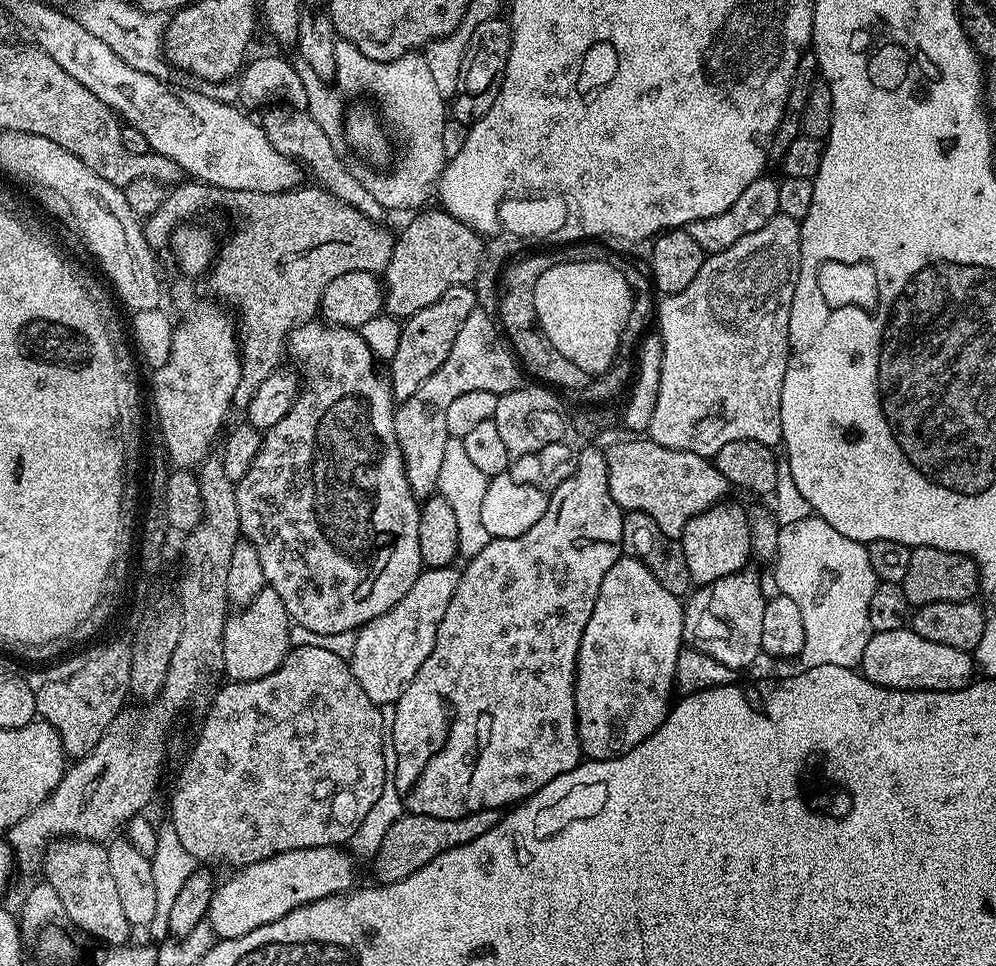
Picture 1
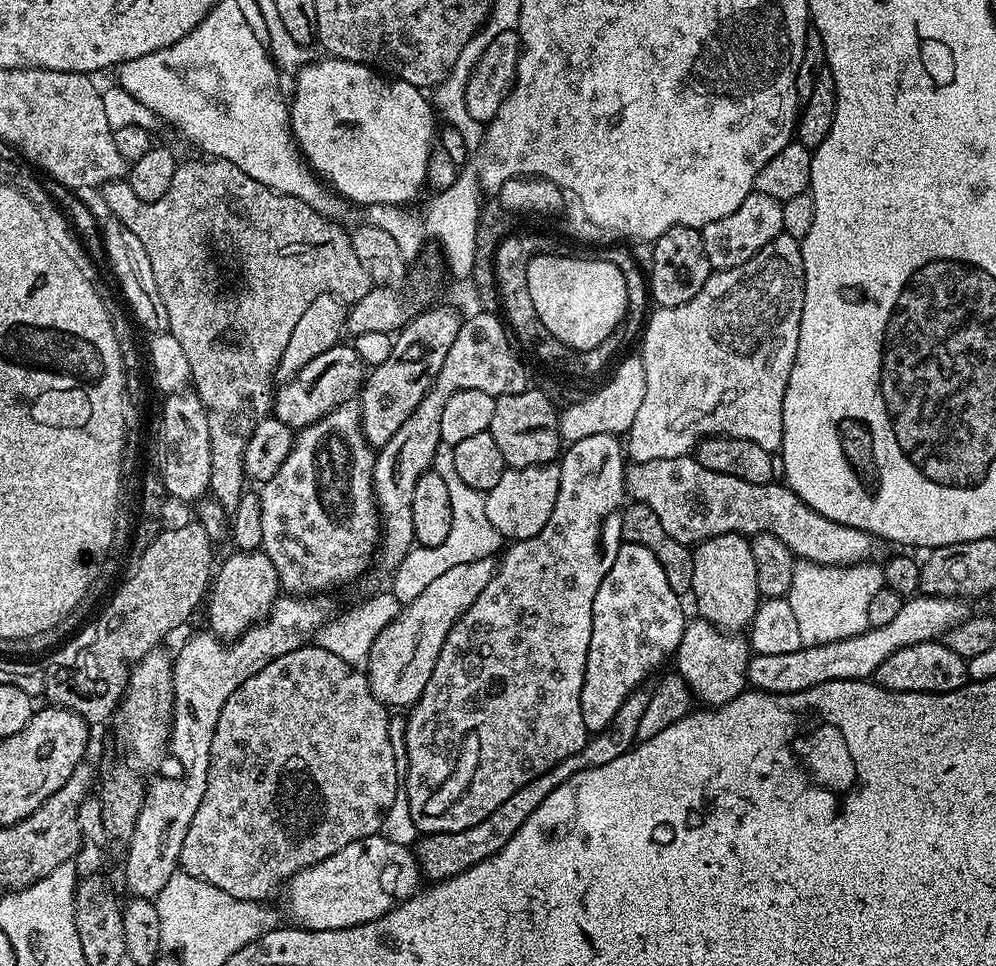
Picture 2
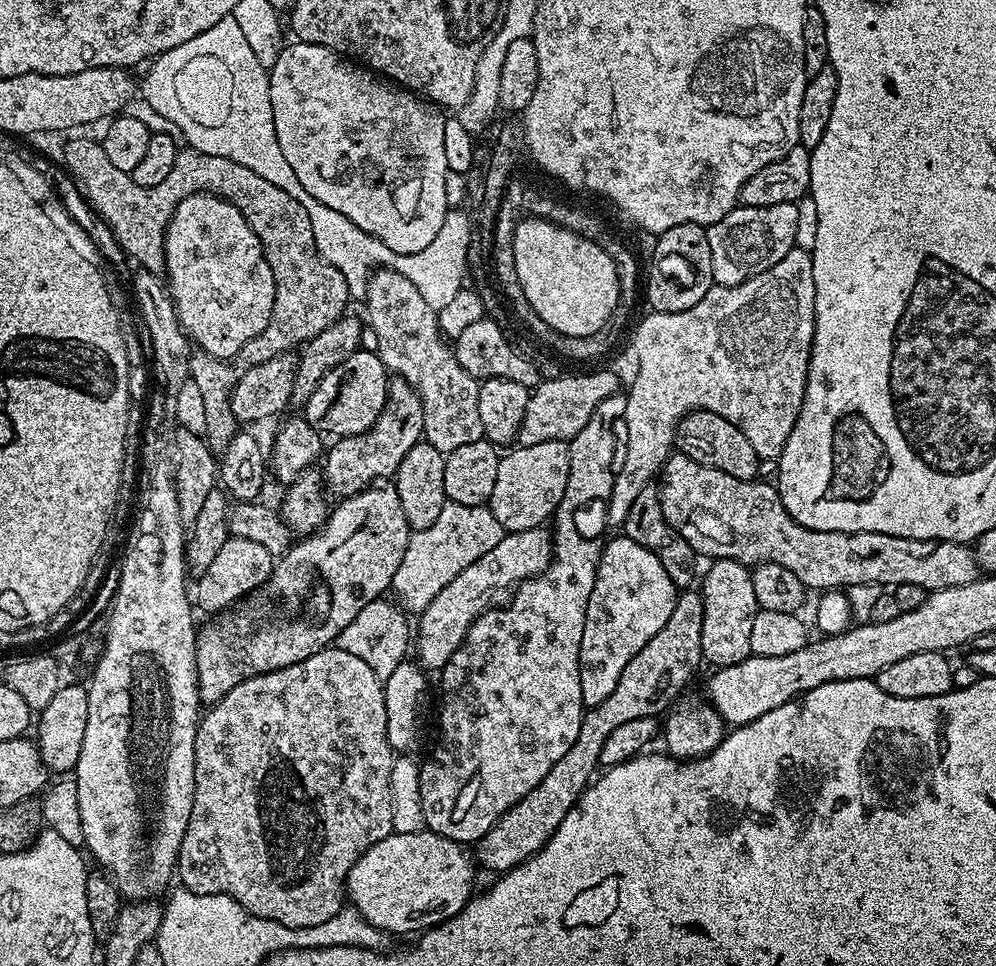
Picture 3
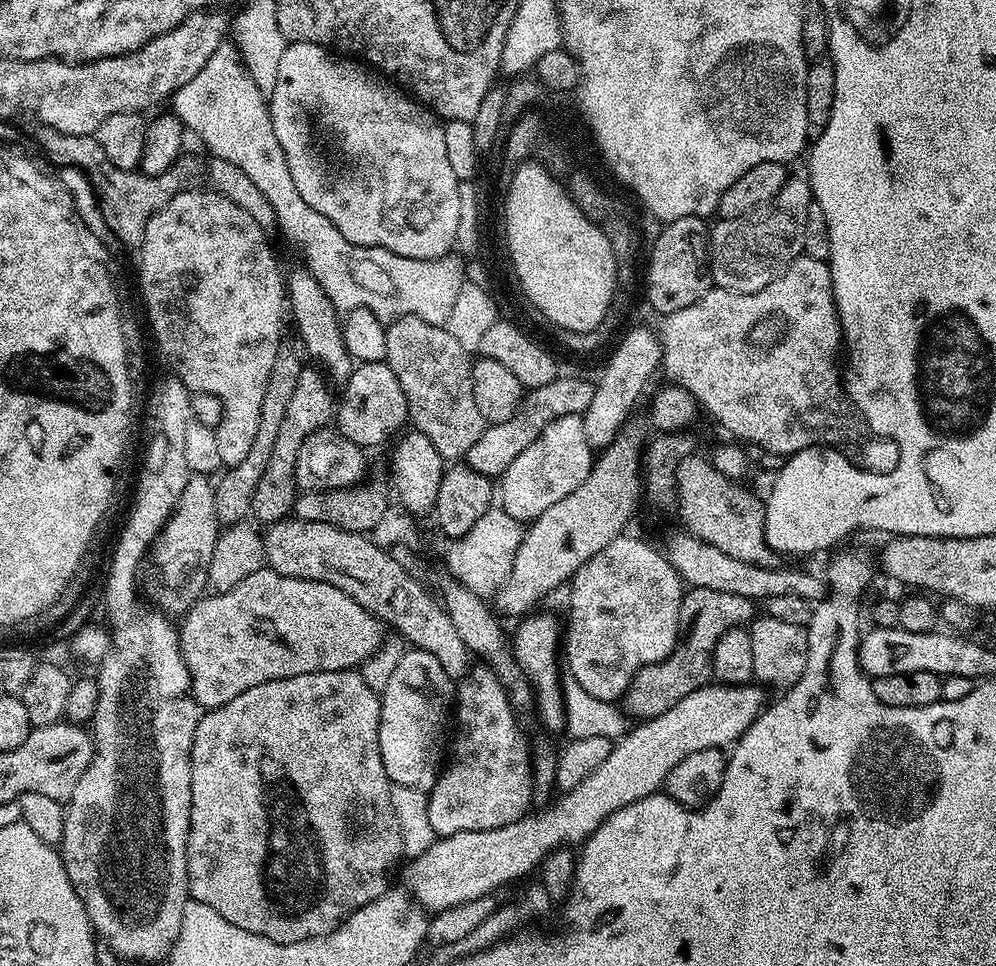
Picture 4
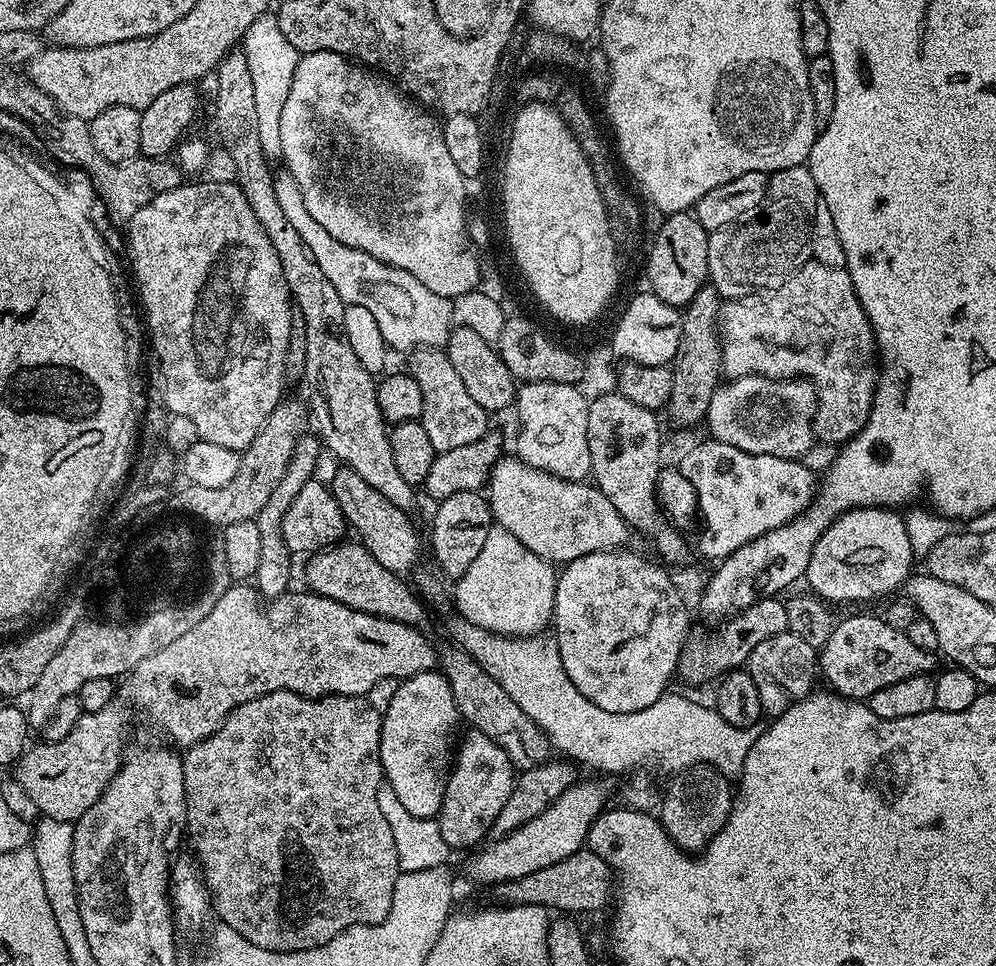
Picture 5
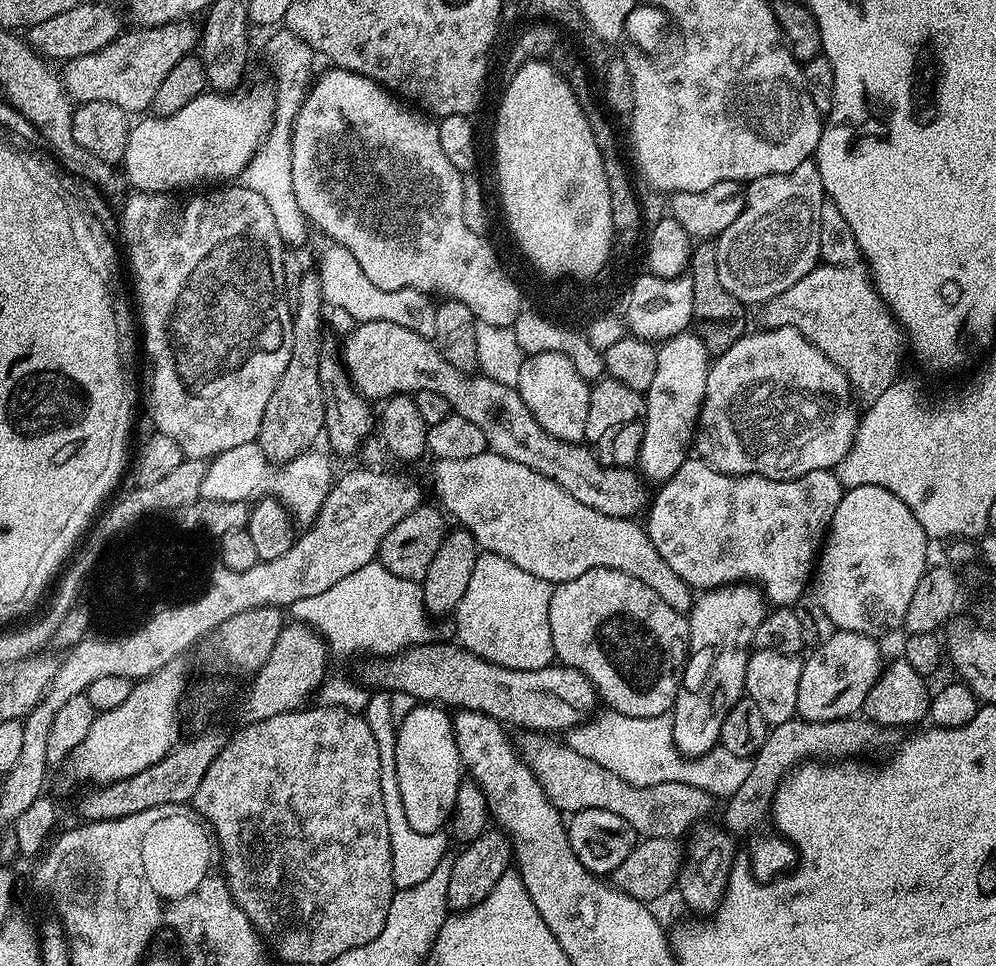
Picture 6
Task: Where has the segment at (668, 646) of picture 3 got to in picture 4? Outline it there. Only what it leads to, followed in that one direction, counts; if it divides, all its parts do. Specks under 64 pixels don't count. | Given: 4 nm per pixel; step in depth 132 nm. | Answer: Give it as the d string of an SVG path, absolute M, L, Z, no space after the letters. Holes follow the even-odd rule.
M689 587L680 603L681 633L676 649L665 660L656 660L645 668L639 668L623 694L623 711L636 715L637 721L649 720L658 714L666 714L666 710L670 710L674 702L682 702L686 694L710 683L714 676L712 659L714 646L718 646L718 638L722 638L727 628L751 621L754 616L752 608L753 601L738 594L722 594L722 590Z

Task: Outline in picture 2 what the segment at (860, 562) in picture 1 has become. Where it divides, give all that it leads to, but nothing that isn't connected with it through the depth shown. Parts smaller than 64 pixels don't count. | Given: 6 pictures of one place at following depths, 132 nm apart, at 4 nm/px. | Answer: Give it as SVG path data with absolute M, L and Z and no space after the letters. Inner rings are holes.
M809 560L797 563L794 582L786 598L790 602L790 607L794 609L804 645L838 642L867 631L869 628L867 607L882 588L884 570L876 562L847 566L815 564Z

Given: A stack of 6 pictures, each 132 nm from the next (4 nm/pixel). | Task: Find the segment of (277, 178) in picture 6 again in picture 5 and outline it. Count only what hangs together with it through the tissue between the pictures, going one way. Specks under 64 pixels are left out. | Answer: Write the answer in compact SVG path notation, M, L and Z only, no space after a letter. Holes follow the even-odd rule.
M272 14L259 16L254 26L246 30L242 51L246 54L246 62L250 65L250 78L254 82L254 107L258 113L260 151L265 157L276 158L280 156L282 106L286 106L286 94L290 94L290 82L294 82L294 70L298 66L301 53L296 52L290 42L286 42L276 17Z

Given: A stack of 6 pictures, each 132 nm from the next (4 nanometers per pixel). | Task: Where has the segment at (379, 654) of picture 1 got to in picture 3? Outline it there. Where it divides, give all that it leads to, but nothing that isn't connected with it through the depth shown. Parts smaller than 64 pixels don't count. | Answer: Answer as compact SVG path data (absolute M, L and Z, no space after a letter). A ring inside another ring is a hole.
M547 527L510 532L500 539L494 550L482 554L482 558L462 570L462 574L458 574L454 582L450 582L450 586L446 586L446 590L437 594L434 602L430 602L419 613L420 625L414 628L414 656L416 652L415 659L420 667L425 670L443 668L466 638L472 623L490 606L503 605L510 590L523 580L544 571L548 567L551 551L552 536Z

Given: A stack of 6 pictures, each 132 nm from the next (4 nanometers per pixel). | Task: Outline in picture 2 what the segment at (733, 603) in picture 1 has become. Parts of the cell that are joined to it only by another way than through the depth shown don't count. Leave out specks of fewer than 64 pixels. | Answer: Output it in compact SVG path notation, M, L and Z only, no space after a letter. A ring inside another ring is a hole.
M699 618L689 619L684 625L684 633L678 642L674 653L675 671L680 673L693 697L701 705L719 706L729 704L734 698L738 698L741 692L749 687L748 683L748 661L750 659L750 645L743 635L729 634L727 631L715 628L708 620Z

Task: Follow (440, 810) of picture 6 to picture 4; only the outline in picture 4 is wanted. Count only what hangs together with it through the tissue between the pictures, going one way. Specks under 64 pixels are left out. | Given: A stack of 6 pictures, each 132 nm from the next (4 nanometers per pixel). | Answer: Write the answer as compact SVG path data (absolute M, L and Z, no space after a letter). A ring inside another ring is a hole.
M421 648L405 650L380 696L380 749L386 774L393 784L426 793L432 791L446 756L444 731L448 724L450 728L453 708L454 680L442 670L442 662Z

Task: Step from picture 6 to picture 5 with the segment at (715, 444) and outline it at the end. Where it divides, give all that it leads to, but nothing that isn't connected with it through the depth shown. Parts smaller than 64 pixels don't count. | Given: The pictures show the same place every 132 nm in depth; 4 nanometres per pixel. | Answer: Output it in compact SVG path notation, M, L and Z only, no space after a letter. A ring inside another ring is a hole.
M733 376L725 379L710 398L706 421L711 439L738 446L750 454L774 454L778 458L804 458L814 447L812 419L816 390L803 378L775 380L769 376Z

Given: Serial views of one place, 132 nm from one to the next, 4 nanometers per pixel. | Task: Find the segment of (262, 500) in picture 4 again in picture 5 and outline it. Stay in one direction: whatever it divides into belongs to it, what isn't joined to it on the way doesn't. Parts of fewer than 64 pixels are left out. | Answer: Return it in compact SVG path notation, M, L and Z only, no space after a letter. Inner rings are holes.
M305 434L300 437L300 441L294 446L294 454L286 466L286 474L274 486L274 492L266 501L266 506L256 515L255 521L258 526L258 535L262 537L262 562L258 562L258 570L254 577L254 587L265 601L270 601L274 597L283 595L289 591L292 580L292 560L286 542L282 538L282 518L286 518L286 510L290 510L290 502L294 502L298 490L306 486L306 482L313 479L316 463L320 460L322 444L315 435Z

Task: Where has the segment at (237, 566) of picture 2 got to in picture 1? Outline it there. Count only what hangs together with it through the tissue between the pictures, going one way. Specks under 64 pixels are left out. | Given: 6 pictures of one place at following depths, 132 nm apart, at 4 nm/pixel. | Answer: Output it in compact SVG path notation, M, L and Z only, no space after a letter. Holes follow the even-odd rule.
M266 586L249 604L233 611L224 623L223 675L228 676L227 679L232 682L266 678L266 674L274 674L274 670L282 666L291 648L290 621L286 606L282 606L282 598L278 598L278 594L274 594L274 590Z

